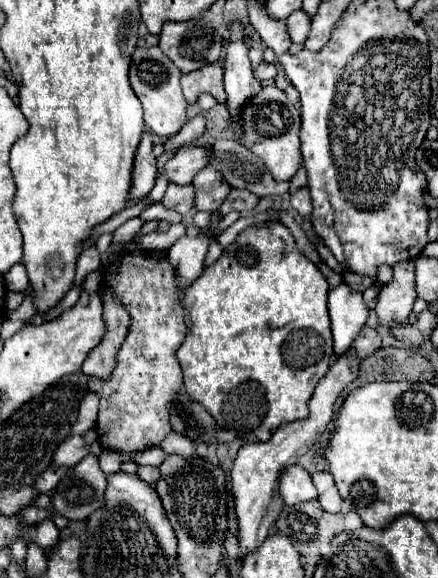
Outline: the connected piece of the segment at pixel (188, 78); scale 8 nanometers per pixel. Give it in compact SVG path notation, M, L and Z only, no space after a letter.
M205 66L201 70L193 70L181 76L181 84L187 84L187 104L195 106L197 96L201 92L209 92L217 102L225 102L223 90L223 70L221 66Z

